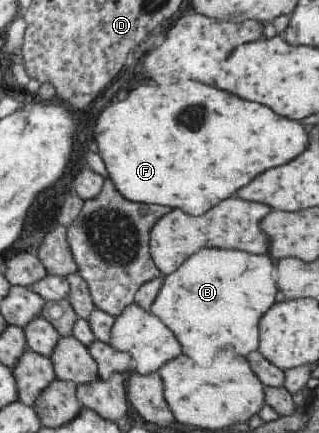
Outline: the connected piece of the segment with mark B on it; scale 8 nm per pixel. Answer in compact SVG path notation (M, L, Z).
M201 249L162 279L155 299L147 307L179 341L181 353L197 365L209 365L215 349L231 347L237 355L257 349L257 321L275 302L271 256Z

